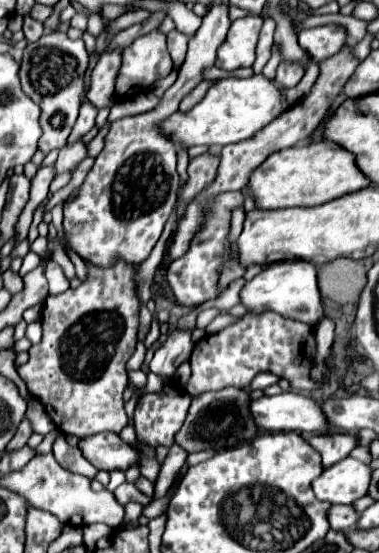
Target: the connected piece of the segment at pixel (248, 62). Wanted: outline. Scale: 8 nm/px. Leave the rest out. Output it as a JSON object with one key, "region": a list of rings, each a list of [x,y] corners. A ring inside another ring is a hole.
{"region":[[[247,16],[247,18],[235,20],[231,24],[231,30],[225,42],[217,50],[215,66],[221,70],[237,70],[237,68],[253,66],[261,24],[263,24],[263,18],[259,16]]]}

